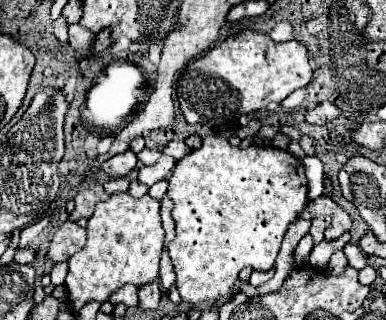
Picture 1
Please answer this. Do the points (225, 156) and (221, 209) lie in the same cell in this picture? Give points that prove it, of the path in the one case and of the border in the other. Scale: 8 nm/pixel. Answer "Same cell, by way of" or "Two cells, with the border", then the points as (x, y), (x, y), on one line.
Same cell, by way of (223, 183)

